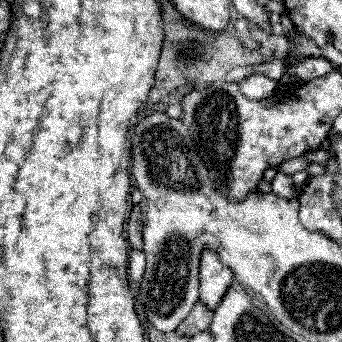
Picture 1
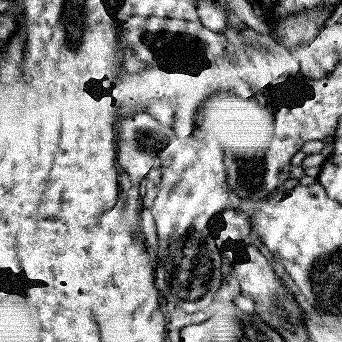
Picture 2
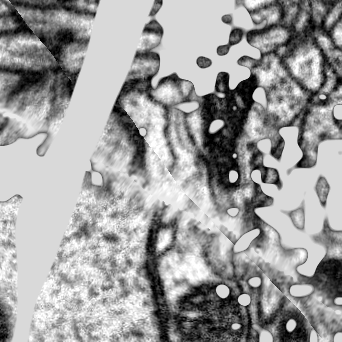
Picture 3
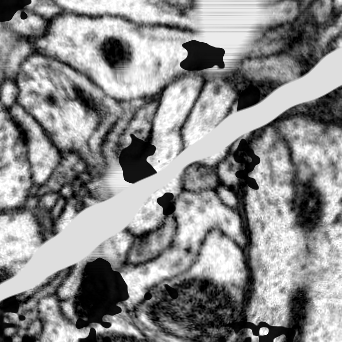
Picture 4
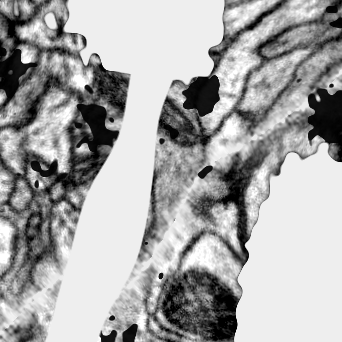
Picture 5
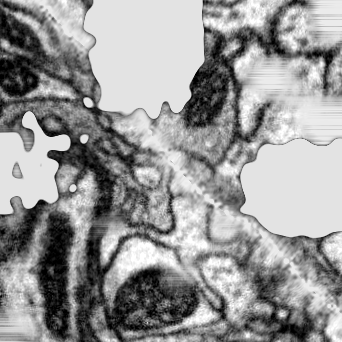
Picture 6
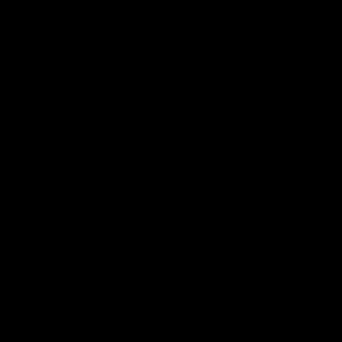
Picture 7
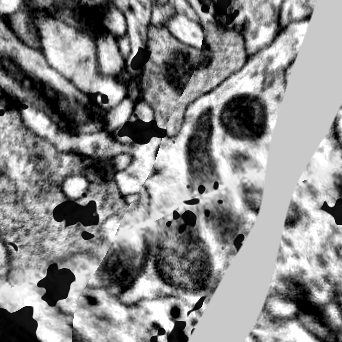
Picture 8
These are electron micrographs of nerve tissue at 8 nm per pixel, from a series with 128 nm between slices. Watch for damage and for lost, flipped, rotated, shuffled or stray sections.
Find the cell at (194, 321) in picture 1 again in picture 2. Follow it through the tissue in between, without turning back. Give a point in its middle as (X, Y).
(231, 288)

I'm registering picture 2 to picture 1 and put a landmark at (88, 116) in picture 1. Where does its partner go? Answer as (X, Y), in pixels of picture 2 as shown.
(81, 123)

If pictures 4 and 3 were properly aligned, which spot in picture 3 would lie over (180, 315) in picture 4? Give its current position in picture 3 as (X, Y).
(223, 319)

